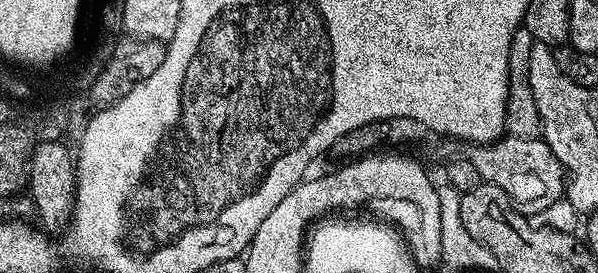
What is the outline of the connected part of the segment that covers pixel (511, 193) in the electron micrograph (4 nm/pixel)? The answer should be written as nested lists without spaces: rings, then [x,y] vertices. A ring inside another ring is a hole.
[[[506,134],[495,143],[483,143],[472,148],[467,158],[479,169],[479,177],[486,183],[493,183],[513,203],[513,208],[523,216],[541,215],[548,207],[562,202],[565,194],[565,171],[555,153],[538,137],[515,137]]]

